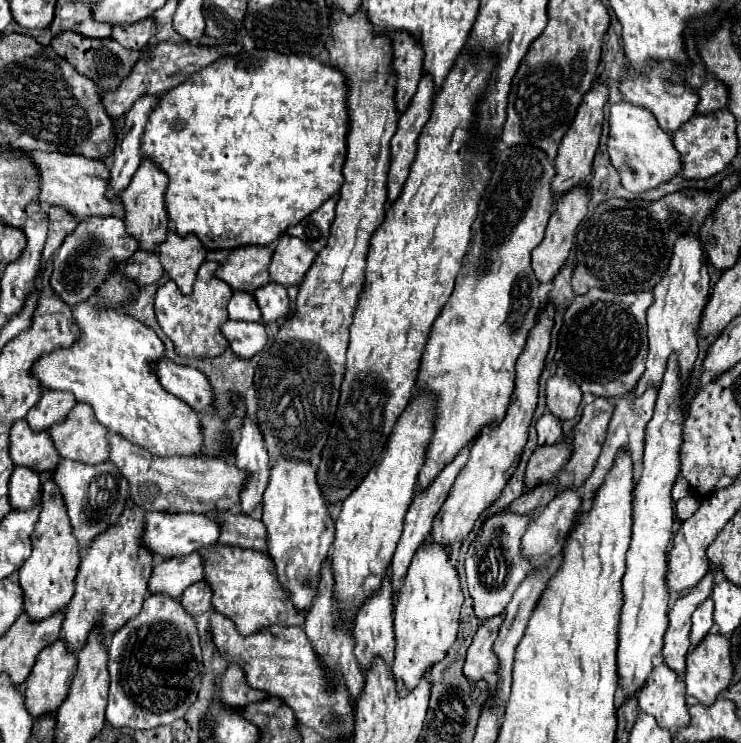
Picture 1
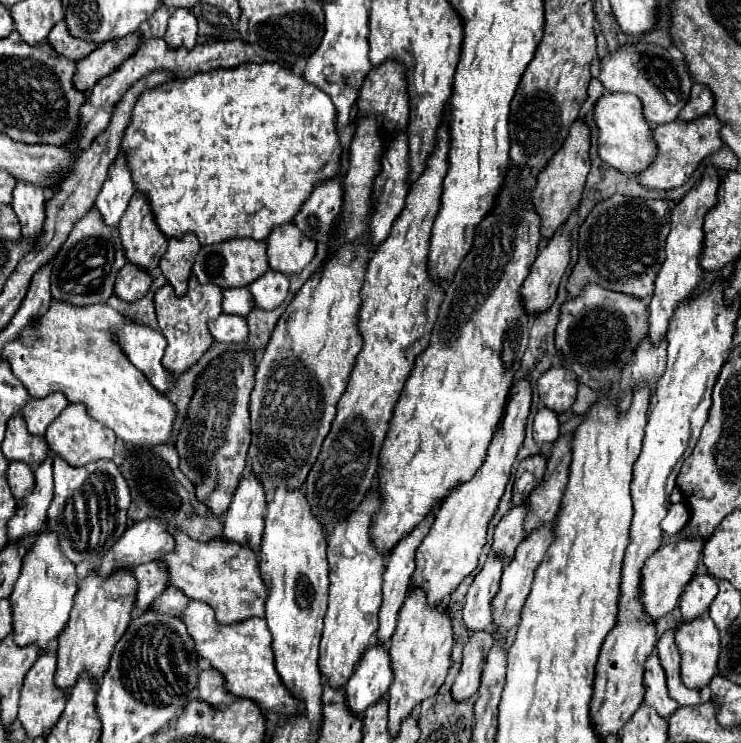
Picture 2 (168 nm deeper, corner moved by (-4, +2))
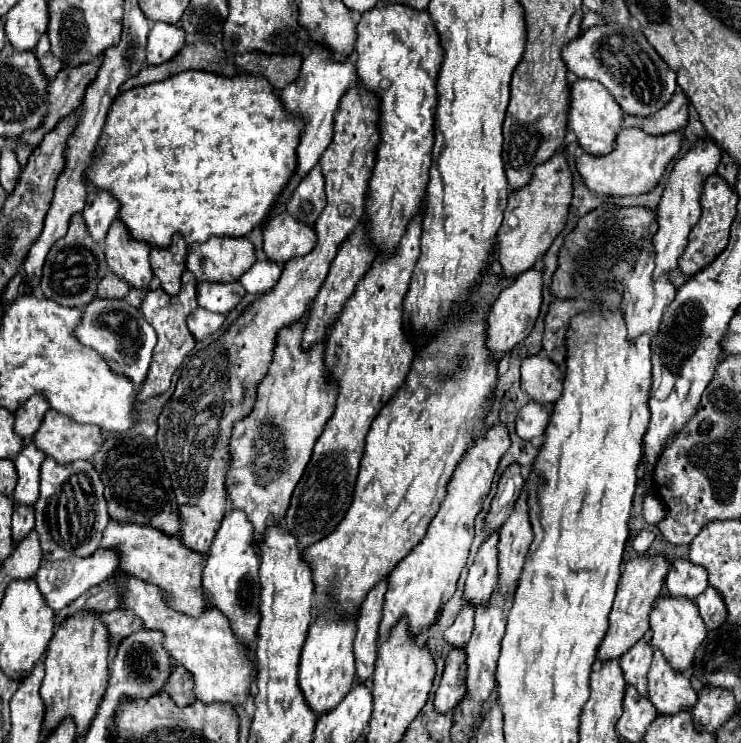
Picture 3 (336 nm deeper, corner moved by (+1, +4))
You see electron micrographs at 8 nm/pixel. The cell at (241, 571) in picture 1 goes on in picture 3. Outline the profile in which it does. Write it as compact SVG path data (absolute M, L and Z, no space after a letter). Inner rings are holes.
M111 521L103 531L101 547L117 549L121 557L119 567L129 575L135 575L145 583L153 583L165 589L173 609L187 613L191 617L199 617L209 609L209 601L205 597L203 583L201 583L205 557L201 553L187 549L177 535L167 535L161 533L159 529L151 529L145 525L135 525L135 523L121 525L117 521Z

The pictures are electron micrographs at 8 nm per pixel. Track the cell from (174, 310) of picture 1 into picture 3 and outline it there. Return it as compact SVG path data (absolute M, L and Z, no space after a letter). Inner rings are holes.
M187 271L183 273L183 285L181 285L181 291L179 291L177 297L167 295L161 287L147 291L147 295L143 299L143 305L141 305L141 311L143 311L143 317L147 319L147 323L151 323L153 329L157 331L159 341L157 341L157 347L153 351L153 363L149 367L149 375L145 379L145 385L143 385L141 393L137 395L137 401L145 401L147 397L161 395L161 393L165 393L169 389L173 373L177 371L177 367L183 363L183 359L195 347L195 337L187 329L187 317L197 307L199 307L197 305L197 279L195 279L193 273L187 273Z

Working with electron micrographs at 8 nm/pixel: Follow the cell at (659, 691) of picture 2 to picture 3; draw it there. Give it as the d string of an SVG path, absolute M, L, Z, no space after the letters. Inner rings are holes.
M645 639L635 643L621 657L625 681L629 685L635 685L635 689L639 689L639 693L643 693L643 697L647 697L647 671L651 667L651 657L653 657L653 647Z

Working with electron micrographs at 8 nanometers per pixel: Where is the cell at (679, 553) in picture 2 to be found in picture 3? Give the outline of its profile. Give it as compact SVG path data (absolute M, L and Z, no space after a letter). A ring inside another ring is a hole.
M645 553L645 555L639 555L639 557L629 559L625 563L621 583L617 587L615 603L613 603L611 613L609 613L609 631L607 631L605 639L603 639L603 643L599 645L599 661L621 657L627 649L631 649L647 633L647 629L649 629L649 613L651 613L655 601L661 595L663 581L667 577L669 567L671 567L671 561L663 553L659 553L659 555Z

